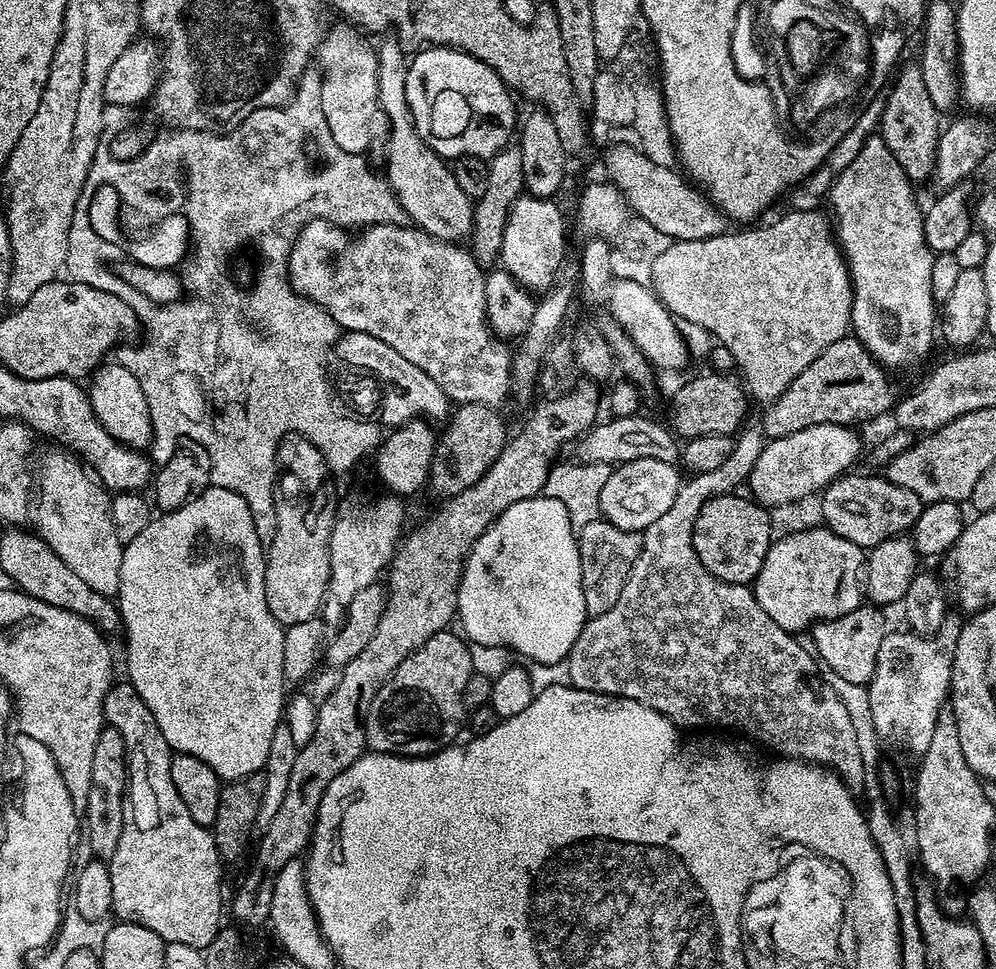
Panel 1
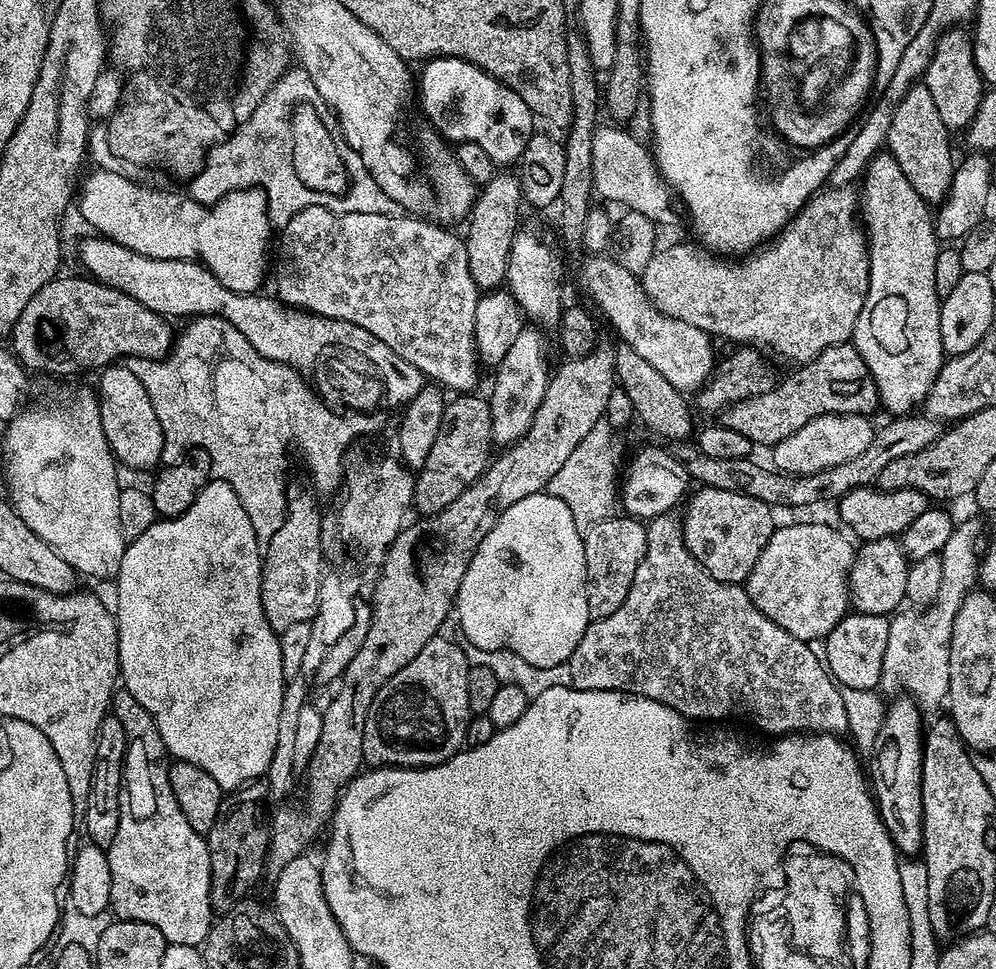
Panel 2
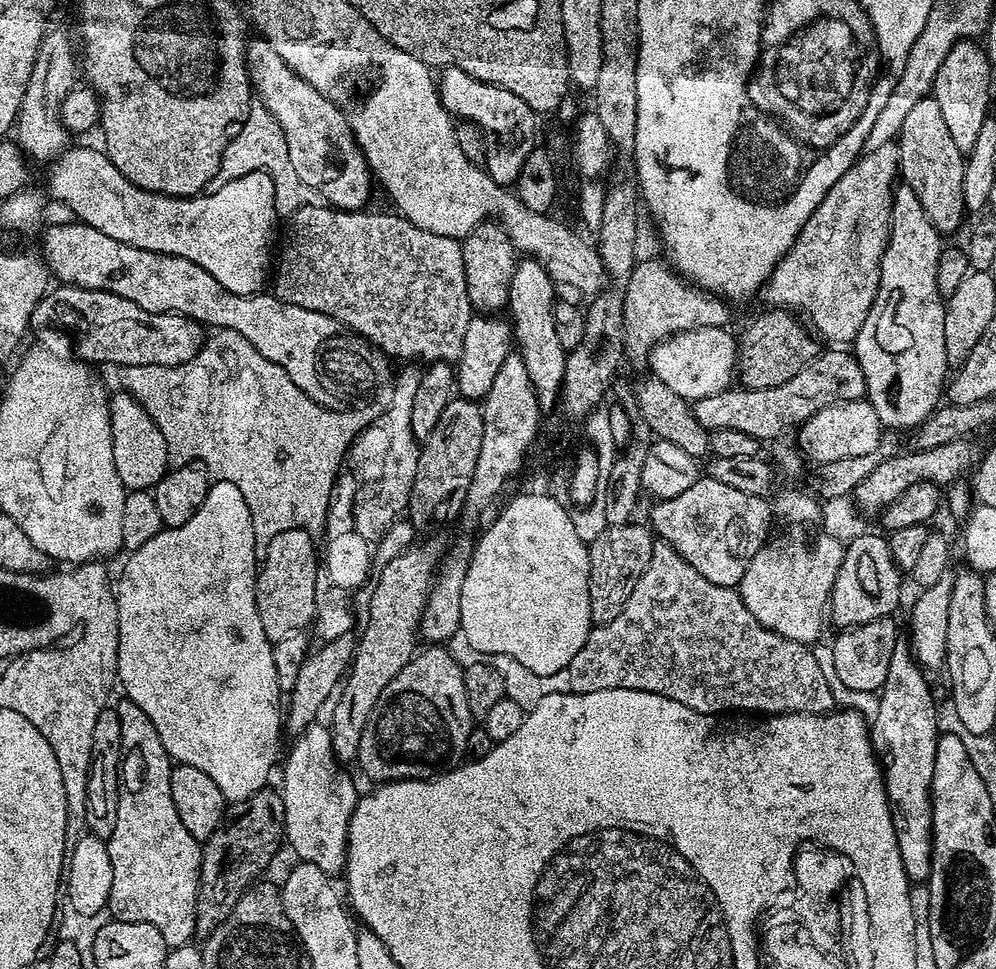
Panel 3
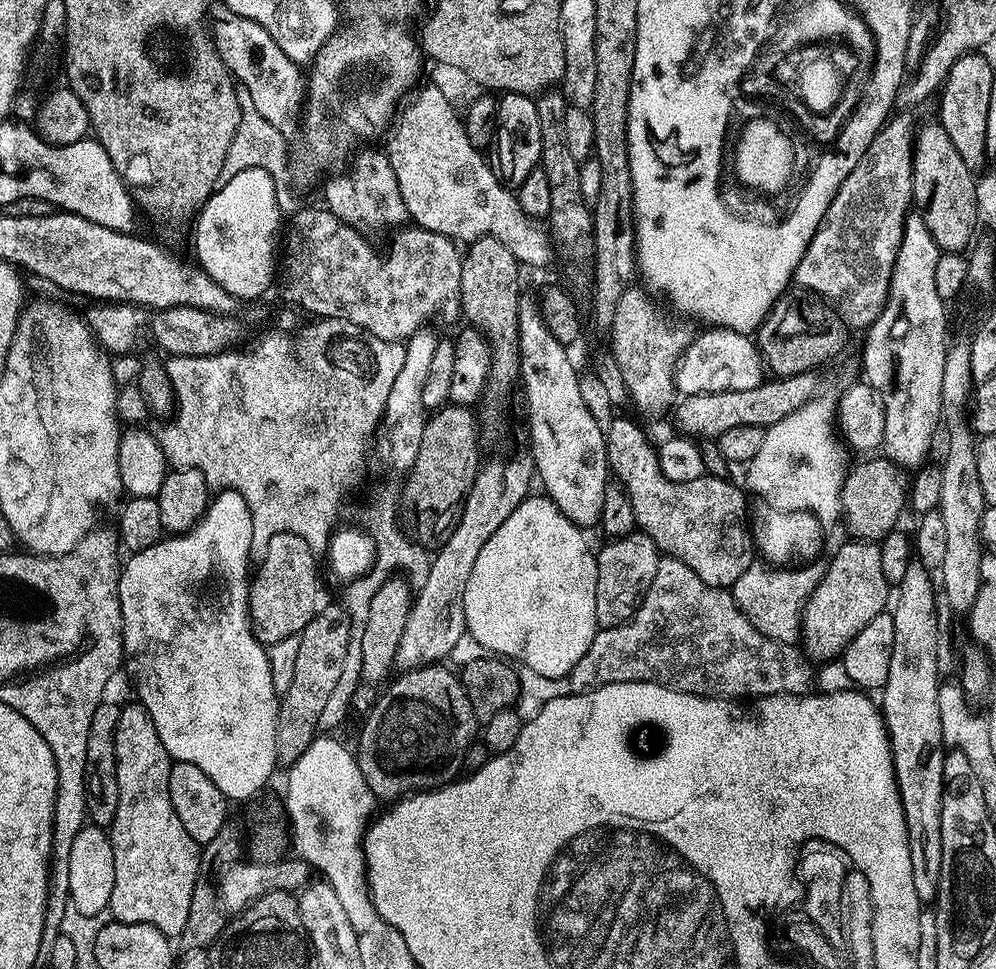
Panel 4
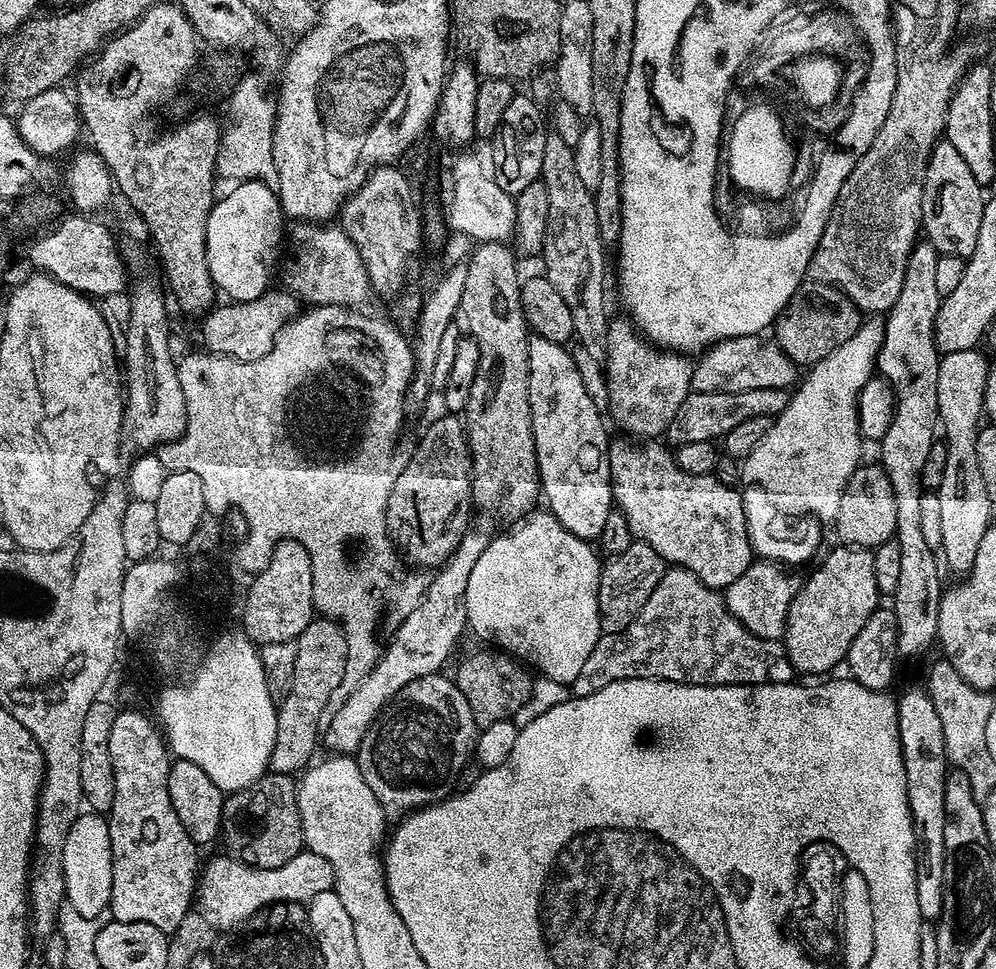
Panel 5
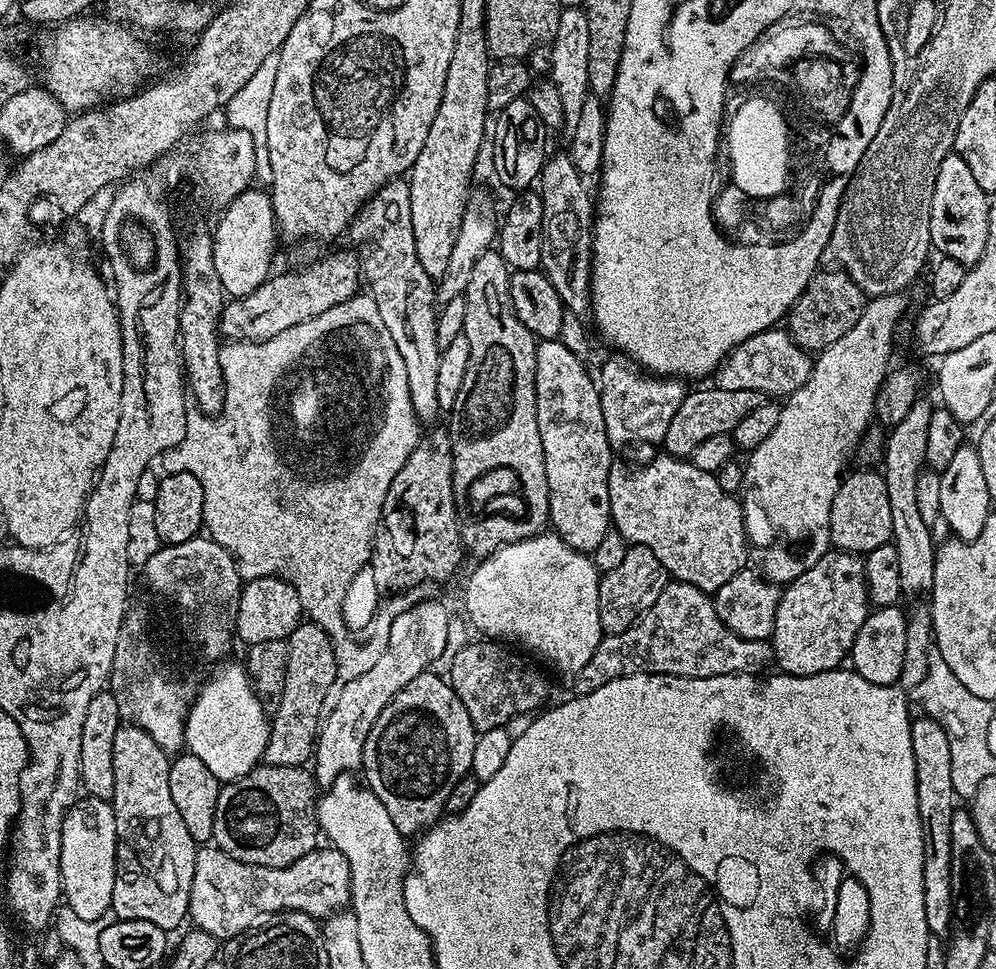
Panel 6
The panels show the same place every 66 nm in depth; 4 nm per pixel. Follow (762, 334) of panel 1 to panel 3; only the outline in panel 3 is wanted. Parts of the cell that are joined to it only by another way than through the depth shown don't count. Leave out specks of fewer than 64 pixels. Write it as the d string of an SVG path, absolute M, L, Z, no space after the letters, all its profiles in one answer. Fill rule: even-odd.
M898 143L878 146L878 150L864 152L834 186L818 202L818 210L810 214L806 226L798 234L794 246L780 259L780 264L768 279L769 305L779 306L793 314L799 314L805 321L812 320L811 327L821 341L829 340L832 346L848 346L853 343L866 322L866 314L874 307L880 281L882 254L888 245L888 231L892 221L892 193L900 176ZM637 259L634 270L630 274L630 282L624 289L624 355L642 366L648 364L648 356L652 348L677 332L689 332L691 328L719 328L727 325L729 305L721 297L703 291L695 284L684 279L675 268L669 266L663 259Z

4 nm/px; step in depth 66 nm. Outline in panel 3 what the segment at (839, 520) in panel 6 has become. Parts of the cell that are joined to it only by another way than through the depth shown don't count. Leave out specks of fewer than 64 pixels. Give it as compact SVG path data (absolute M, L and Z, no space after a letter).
M960 439L952 442L946 442L945 445L935 446L934 449L917 450L901 450L896 456L886 458L884 462L874 467L862 482L858 483L854 491L854 501L856 507L861 513L876 512L883 513L886 506L890 506L890 502L894 502L894 498L898 498L898 494L902 494L902 490L910 490L910 486L914 486L919 480L922 482L930 482L931 484L939 484L941 486L951 486L961 479L960 476L964 471L971 469L974 464L974 456L972 460L972 448L968 445L967 439Z

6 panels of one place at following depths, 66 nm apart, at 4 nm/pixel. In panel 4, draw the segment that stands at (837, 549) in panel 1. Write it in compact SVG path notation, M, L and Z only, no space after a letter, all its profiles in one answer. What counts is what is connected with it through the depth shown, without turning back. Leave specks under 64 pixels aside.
M812 562L807 566L780 566L775 570L768 566L753 566L746 574L742 574L742 578L738 578L738 582L732 585L730 591L738 607L746 614L746 618L750 618L750 622L763 636L783 644L796 644L802 636L800 615L804 612L804 604L818 586L822 575L821 565L818 565L819 563Z

